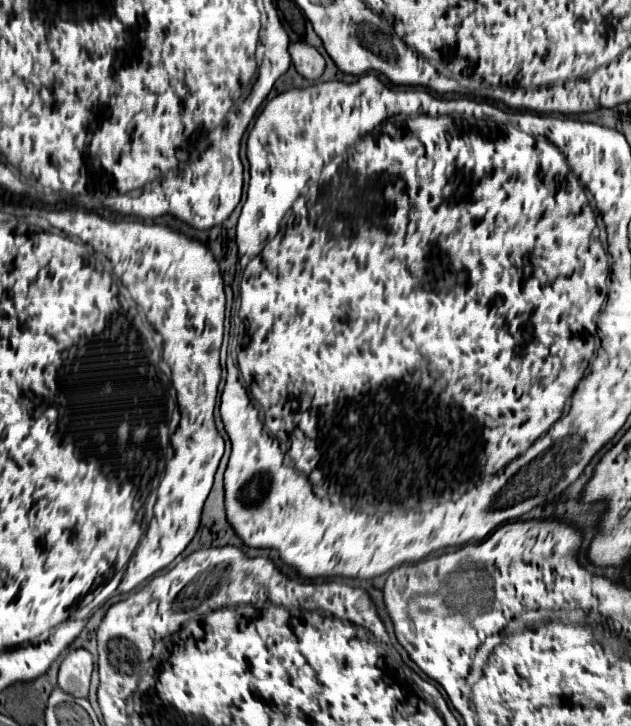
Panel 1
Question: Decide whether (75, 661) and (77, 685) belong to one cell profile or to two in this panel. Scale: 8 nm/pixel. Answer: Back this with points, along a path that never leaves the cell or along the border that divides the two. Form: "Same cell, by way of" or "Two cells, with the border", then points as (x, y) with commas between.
Same cell, by way of (76, 672)

